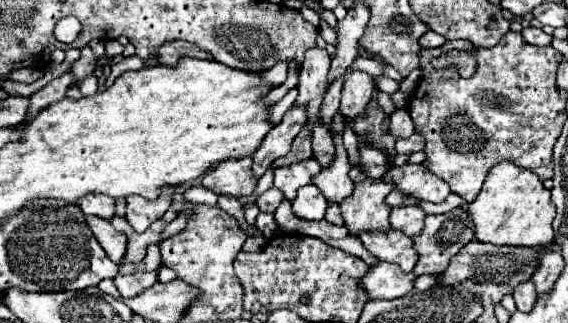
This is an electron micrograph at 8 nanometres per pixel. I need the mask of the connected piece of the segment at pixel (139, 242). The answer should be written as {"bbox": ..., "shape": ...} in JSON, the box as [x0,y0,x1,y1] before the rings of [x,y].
{"bbox":[110,210,176,264],"shape":[[[168,210],[162,218],[158,218],[156,222],[152,222],[146,232],[140,234],[140,232],[136,232],[124,218],[114,216],[114,218],[110,220],[112,226],[128,236],[126,254],[124,254],[124,258],[122,258],[120,264],[126,264],[126,262],[136,262],[136,264],[138,264],[138,262],[142,262],[142,258],[146,256],[148,244],[158,242],[158,240],[160,240],[160,234],[162,234],[162,230],[164,230],[164,226],[166,226],[166,222],[172,222],[174,218],[176,218],[176,212],[174,212],[174,210]]]}

